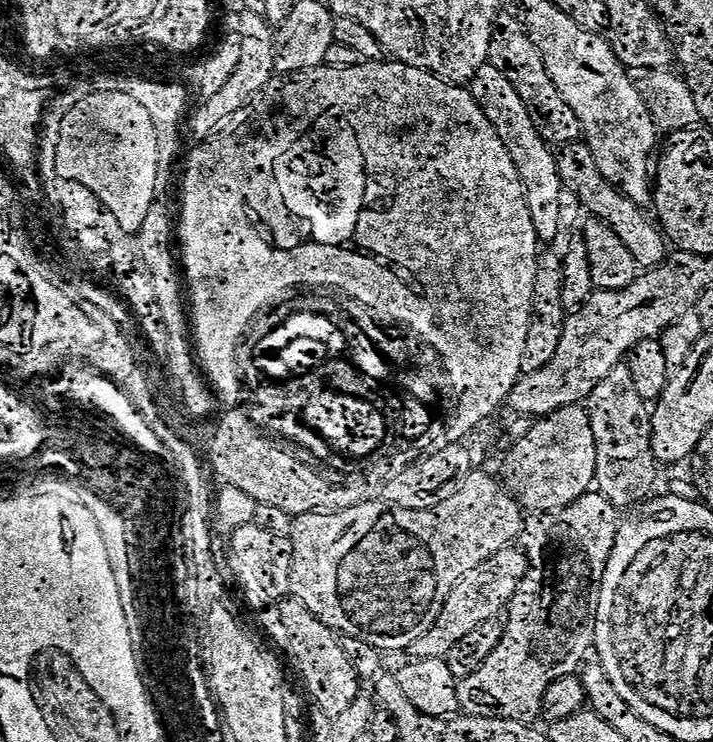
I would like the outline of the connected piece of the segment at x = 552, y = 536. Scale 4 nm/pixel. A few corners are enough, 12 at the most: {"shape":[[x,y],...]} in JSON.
{"shape":[[549,515],[461,709],[539,721],[596,640],[622,516]]}

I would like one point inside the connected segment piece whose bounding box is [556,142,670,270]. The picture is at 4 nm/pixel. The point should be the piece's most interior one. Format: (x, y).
(577, 167)

